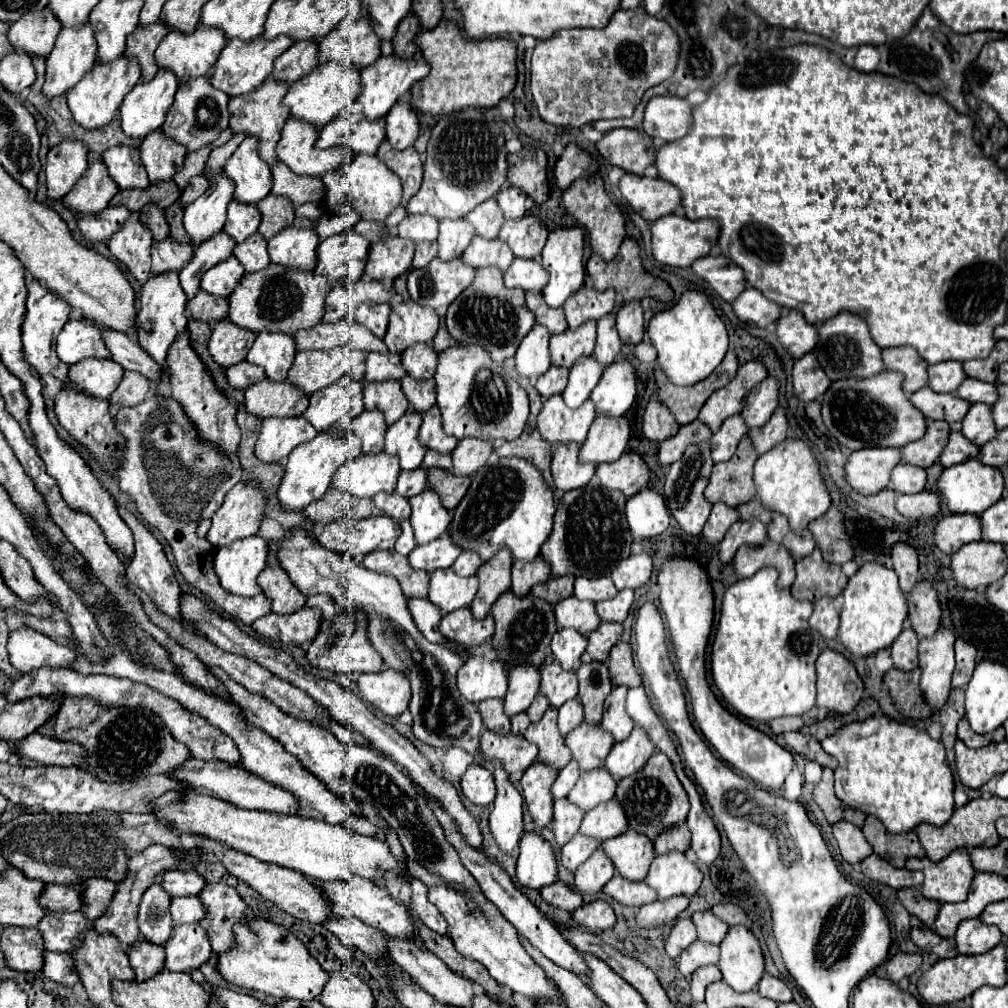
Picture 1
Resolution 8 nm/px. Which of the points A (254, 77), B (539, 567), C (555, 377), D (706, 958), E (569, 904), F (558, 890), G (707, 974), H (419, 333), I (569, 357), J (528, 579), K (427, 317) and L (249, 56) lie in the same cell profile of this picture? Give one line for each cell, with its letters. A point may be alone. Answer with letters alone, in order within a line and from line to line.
A L
B J
C
D
E F
G
H K
I

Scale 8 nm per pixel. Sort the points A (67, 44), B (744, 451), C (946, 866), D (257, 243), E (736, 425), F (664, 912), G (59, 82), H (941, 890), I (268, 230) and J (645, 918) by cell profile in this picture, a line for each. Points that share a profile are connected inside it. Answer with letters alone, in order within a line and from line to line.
A G
B
C H
D
E
F J
I

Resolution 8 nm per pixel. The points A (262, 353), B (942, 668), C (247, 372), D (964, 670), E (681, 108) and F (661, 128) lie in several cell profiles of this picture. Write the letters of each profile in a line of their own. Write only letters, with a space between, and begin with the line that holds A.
A
B
C
D
E F

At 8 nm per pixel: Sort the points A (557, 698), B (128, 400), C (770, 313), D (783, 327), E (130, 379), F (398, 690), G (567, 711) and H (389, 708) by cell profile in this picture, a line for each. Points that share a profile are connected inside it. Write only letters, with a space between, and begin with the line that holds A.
A
B E
C
D
F H
G

